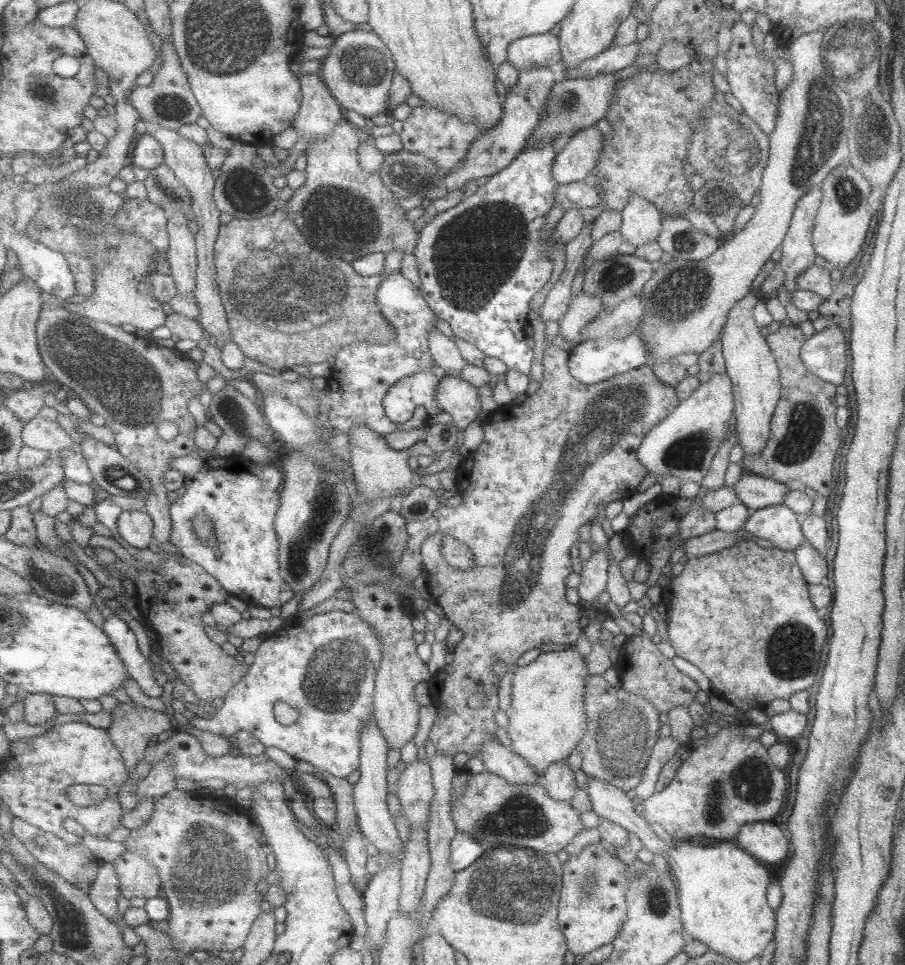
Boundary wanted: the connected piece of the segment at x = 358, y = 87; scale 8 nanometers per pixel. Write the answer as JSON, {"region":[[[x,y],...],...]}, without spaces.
{"region":[[[352,30],[336,38],[320,71],[345,111],[354,110],[372,118],[391,114],[391,90],[398,70],[396,55],[380,35],[375,31]]]}

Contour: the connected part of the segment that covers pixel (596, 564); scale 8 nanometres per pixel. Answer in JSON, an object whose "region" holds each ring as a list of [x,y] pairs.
{"region":[[[600,546],[598,551],[592,554],[582,570],[582,581],[578,590],[581,597],[581,605],[587,611],[598,596],[607,589],[608,567],[610,562],[606,557],[606,552]]]}

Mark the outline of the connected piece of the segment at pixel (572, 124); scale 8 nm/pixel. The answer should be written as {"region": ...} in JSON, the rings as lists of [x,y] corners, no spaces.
{"region":[[[614,73],[598,74],[592,78],[574,78],[556,83],[547,100],[547,113],[542,117],[539,127],[529,138],[527,146],[537,144],[540,140],[555,140],[556,144],[563,145],[572,136],[576,136],[585,128],[593,126],[598,120],[607,116],[610,109],[611,96],[615,93],[615,86],[622,79],[616,79]]]}

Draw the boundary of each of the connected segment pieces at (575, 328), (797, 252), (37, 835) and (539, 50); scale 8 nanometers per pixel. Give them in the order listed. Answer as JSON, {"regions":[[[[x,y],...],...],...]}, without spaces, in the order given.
{"regions":[[[[585,289],[574,299],[570,312],[559,322],[560,332],[564,333],[574,348],[585,340],[588,323],[596,318],[601,310],[601,300],[597,296],[588,296]]],[[[818,185],[799,198],[786,236],[780,244],[781,261],[779,263],[785,274],[784,288],[790,293],[798,289],[795,285],[796,277],[806,272],[816,260],[813,228],[822,197],[821,185]]],[[[20,817],[14,818],[13,829],[16,836],[23,840],[28,846],[28,850],[40,860],[44,862],[48,868],[52,868],[69,882],[76,885],[80,890],[84,890],[86,894],[92,894],[94,884],[98,882],[101,876],[101,868],[103,860],[96,857],[84,842],[76,845],[71,845],[66,840],[60,838],[56,834],[50,833],[39,826],[30,824],[27,820]]],[[[540,34],[521,38],[513,42],[509,61],[520,70],[550,67],[563,62],[563,42],[556,34]]]]}

